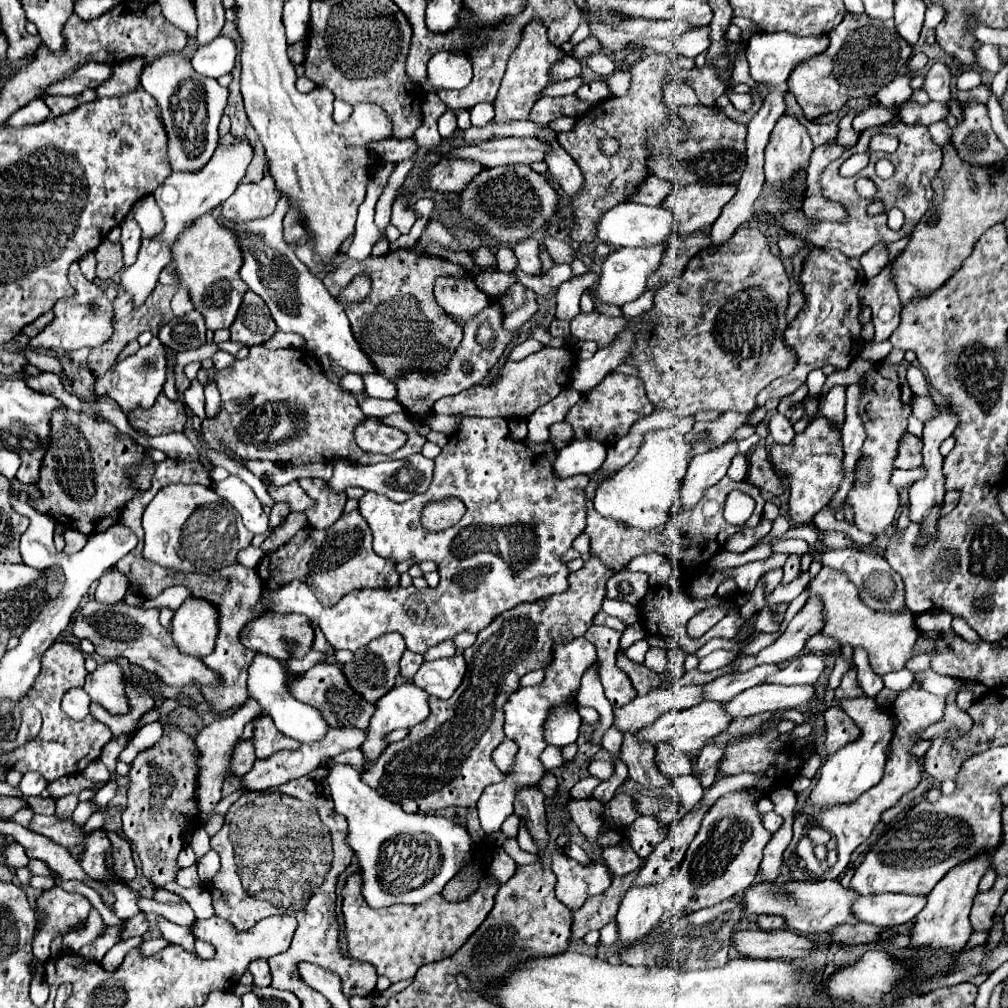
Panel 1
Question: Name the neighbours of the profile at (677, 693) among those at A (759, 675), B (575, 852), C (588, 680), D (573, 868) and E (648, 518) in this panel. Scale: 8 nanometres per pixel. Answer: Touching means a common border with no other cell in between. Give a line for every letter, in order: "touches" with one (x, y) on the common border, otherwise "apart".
A: touches (701, 692)
B: apart
C: touches (612, 715)
D: apart
E: apart

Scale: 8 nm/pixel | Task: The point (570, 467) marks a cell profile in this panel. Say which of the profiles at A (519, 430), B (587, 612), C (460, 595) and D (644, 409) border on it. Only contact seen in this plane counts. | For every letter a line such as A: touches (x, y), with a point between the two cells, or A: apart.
A: apart
B: apart
C: touches (565, 476)
D: touches (593, 438)

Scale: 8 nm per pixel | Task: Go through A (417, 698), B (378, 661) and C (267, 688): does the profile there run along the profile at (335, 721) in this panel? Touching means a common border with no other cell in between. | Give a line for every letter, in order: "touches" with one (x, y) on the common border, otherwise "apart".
A: touches (371, 717)
B: touches (353, 689)
C: touches (308, 705)

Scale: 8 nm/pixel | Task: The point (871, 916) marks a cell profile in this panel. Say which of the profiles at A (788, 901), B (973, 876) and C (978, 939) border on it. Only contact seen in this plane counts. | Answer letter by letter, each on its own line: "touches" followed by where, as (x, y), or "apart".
A: touches (852, 912)
B: touches (919, 911)
C: apart

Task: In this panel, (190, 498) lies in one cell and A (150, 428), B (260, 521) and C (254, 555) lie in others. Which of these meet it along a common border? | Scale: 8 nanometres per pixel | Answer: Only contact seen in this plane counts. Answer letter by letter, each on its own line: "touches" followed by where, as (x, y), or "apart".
A: apart
B: touches (233, 510)
C: touches (239, 551)

